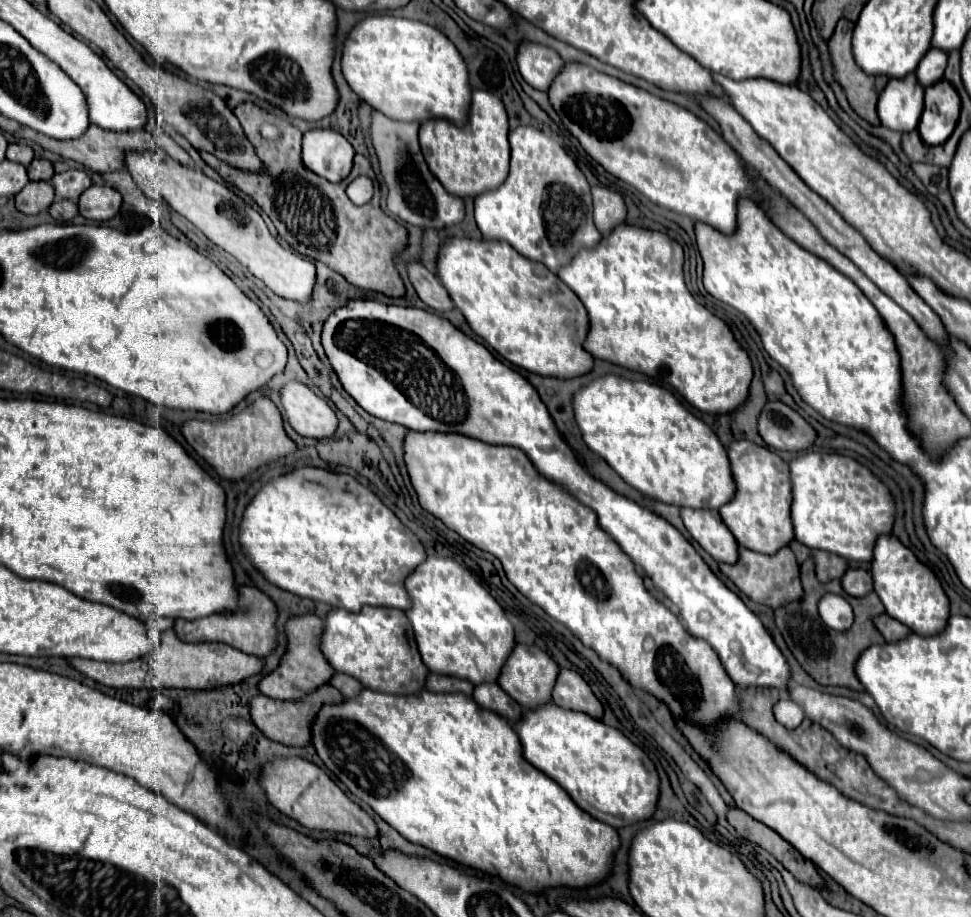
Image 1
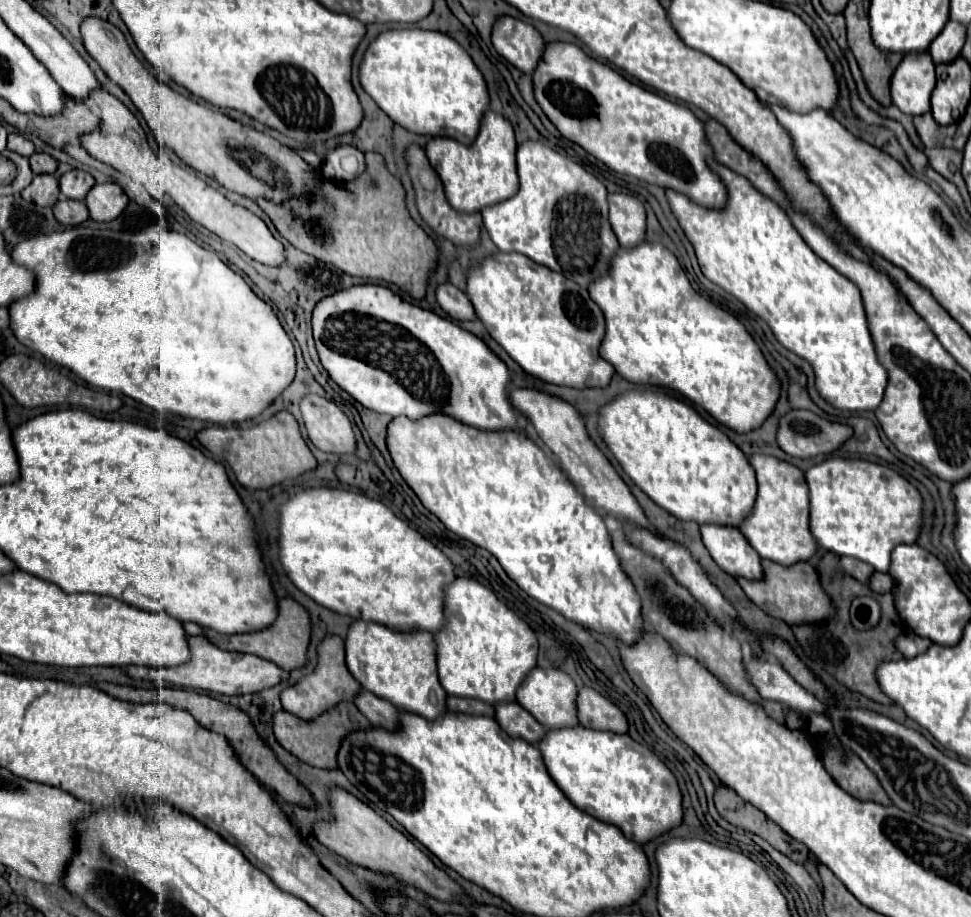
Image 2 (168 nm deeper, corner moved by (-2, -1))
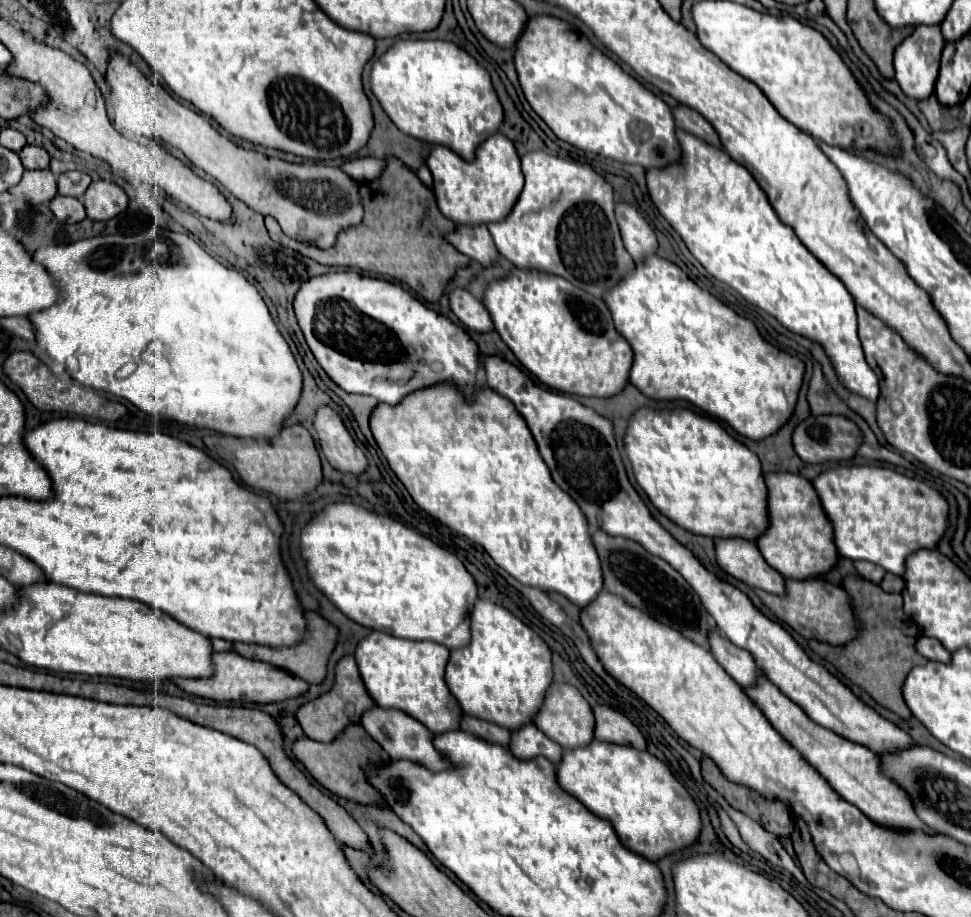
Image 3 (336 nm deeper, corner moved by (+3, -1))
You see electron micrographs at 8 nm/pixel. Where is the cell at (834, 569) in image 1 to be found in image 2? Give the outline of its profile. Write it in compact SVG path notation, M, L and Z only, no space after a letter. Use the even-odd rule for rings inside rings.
M841 557L839 567L841 567L841 571L845 571L847 575L855 577L861 583L867 583L869 575L873 573L873 567L869 567L869 563L863 563L863 561L853 559L853 557Z

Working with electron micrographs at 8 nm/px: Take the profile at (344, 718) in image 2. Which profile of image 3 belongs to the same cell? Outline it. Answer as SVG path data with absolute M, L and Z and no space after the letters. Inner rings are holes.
M350 725L336 741L332 743L316 743L308 737L300 739L294 743L294 755L296 759L300 759L304 763L304 767L310 771L310 775L322 785L326 787L328 791L336 793L338 797L344 797L348 801L354 801L354 803L362 803L362 805L386 805L380 791L376 791L366 775L364 775L364 765L378 765L378 763L384 763L388 765L392 759L382 751L380 745L374 743L374 739L364 731L362 725ZM364 741L366 741L366 747L364 747ZM364 751L366 751L366 759L364 759Z

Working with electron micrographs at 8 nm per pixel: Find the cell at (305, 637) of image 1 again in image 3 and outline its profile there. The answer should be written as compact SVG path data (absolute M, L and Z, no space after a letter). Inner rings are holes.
M344 657L338 665L336 665L336 683L332 687L332 691L328 691L326 695L302 705L296 713L304 733L310 737L310 739L316 739L316 741L322 741L322 743L328 743L332 739L336 739L336 735L340 731L344 731L344 727L348 727L348 723L360 723L360 715L368 709L372 709L376 703L374 699L368 695L366 687L364 687L364 681L360 677L360 671L358 671L358 665L354 661L354 657Z

